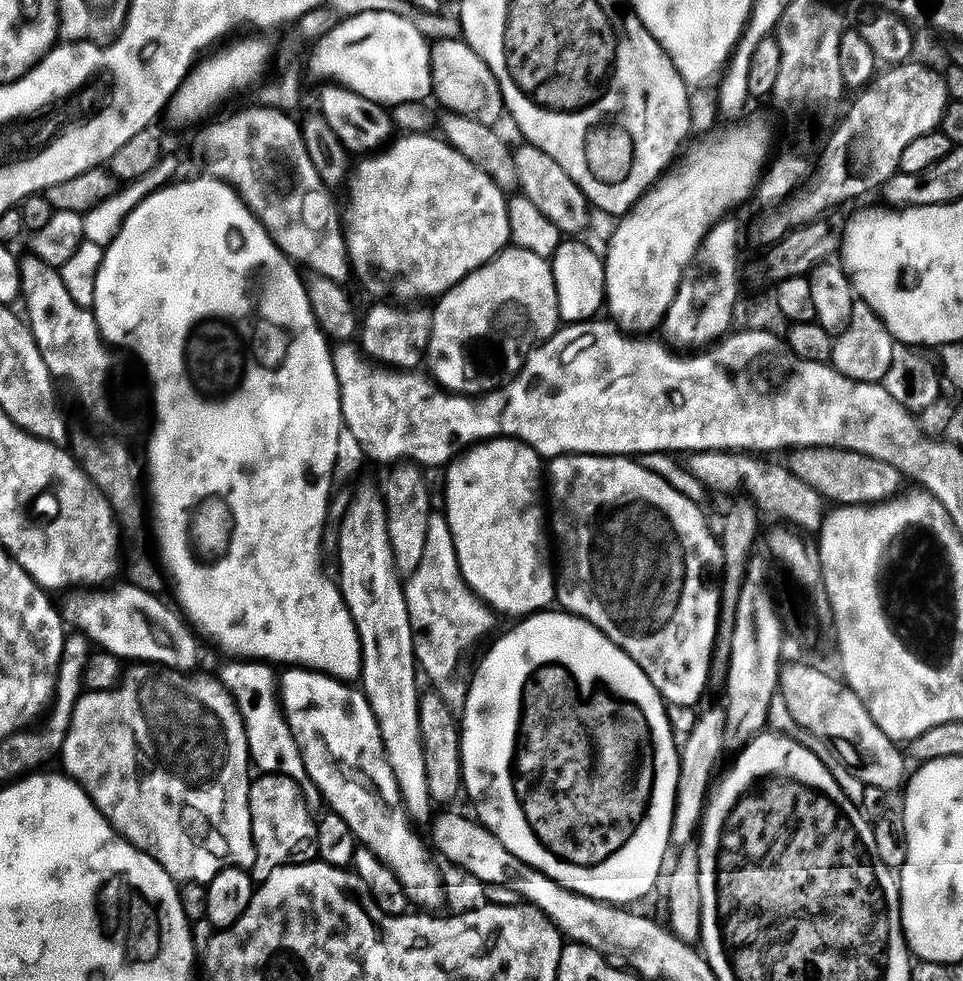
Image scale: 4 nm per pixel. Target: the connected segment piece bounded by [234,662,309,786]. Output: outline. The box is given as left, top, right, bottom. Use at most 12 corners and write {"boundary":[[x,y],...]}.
{"boundary":[[246,662],[234,701],[264,774],[309,783],[264,662]]}

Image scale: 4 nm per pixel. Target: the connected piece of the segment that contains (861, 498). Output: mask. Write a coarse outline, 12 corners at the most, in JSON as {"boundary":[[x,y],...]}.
{"boundary":[[797,448],[787,471],[836,506],[880,506],[897,468],[840,448]]}

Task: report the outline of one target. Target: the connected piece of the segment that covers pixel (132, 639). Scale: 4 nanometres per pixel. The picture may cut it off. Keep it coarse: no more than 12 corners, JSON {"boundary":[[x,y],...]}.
{"boundary":[[141,589],[76,590],[64,616],[123,662],[164,666]]}

